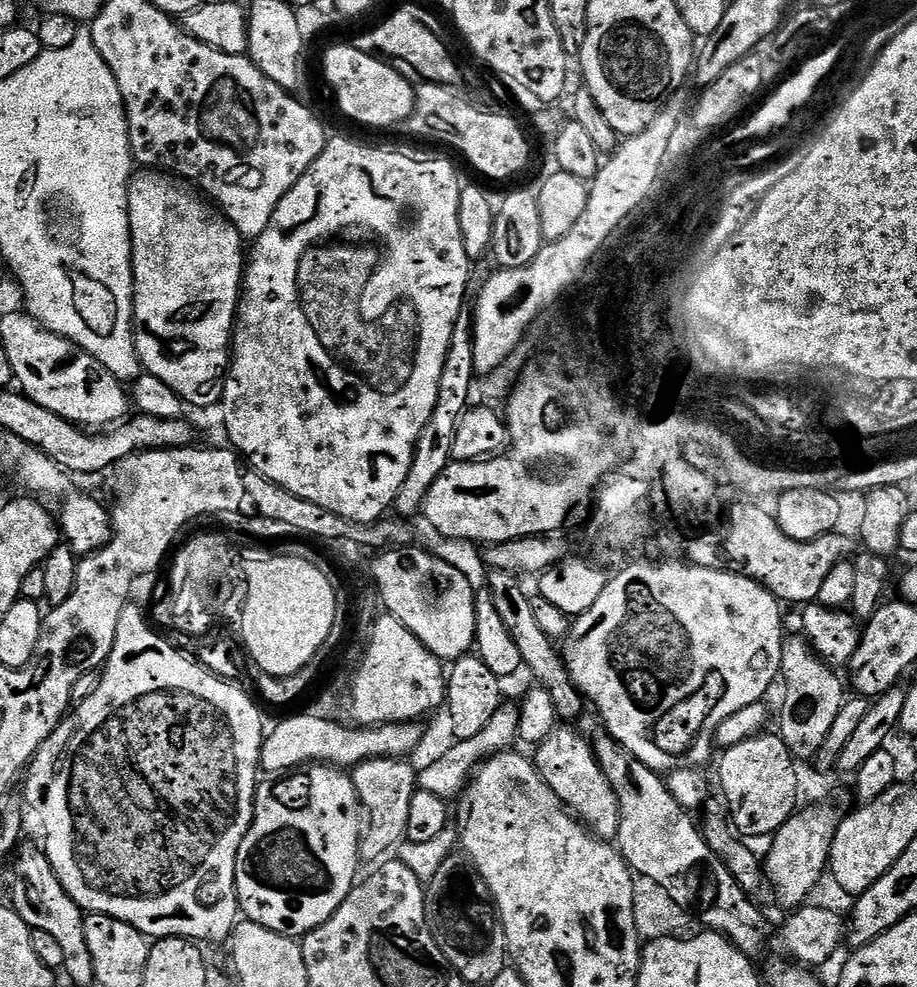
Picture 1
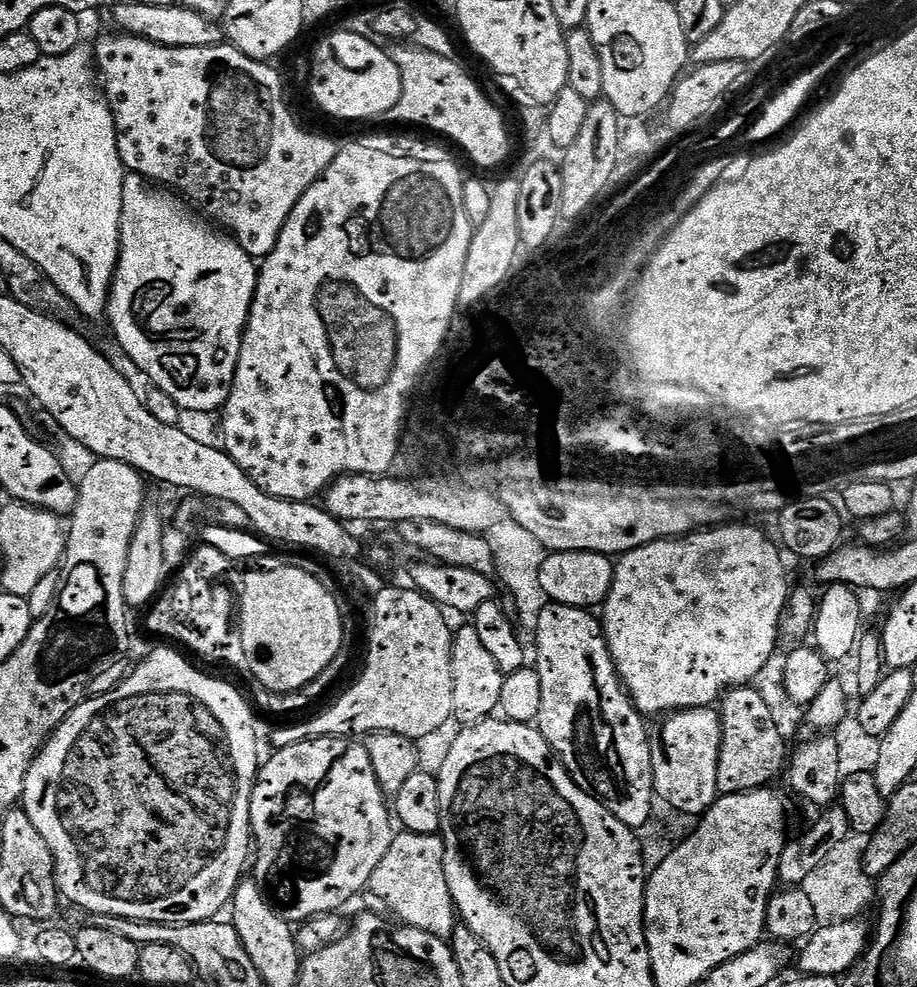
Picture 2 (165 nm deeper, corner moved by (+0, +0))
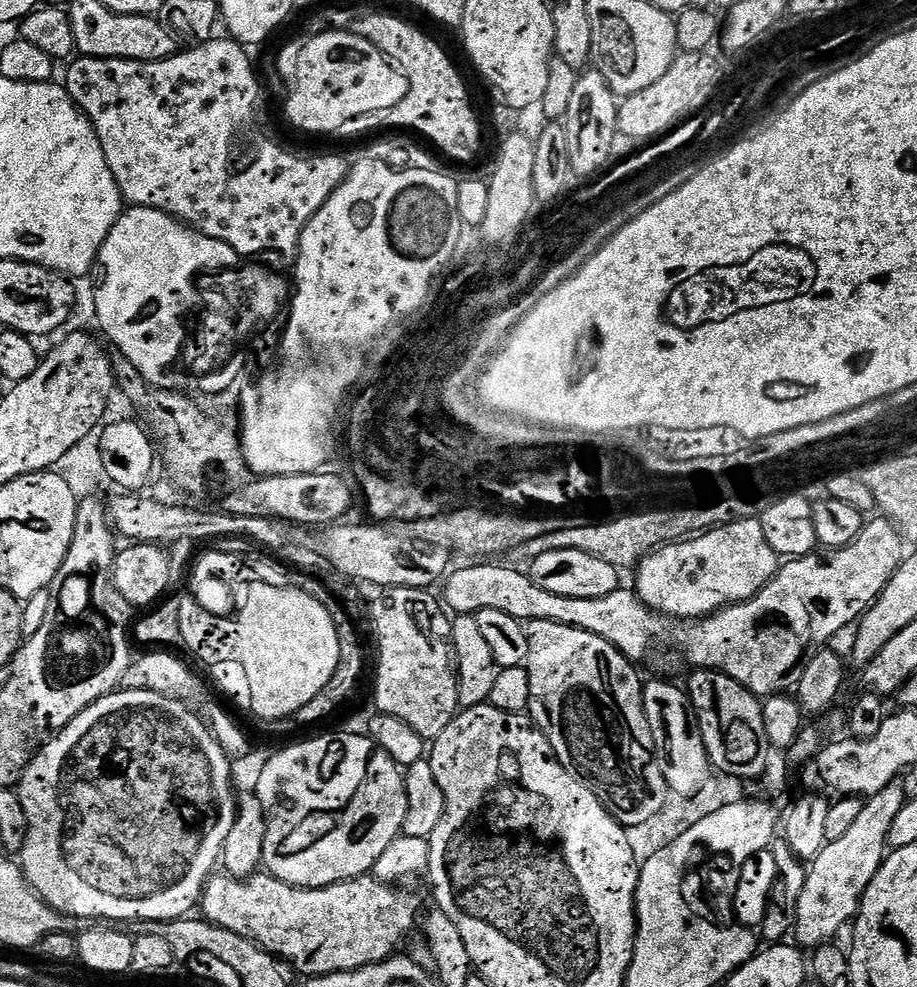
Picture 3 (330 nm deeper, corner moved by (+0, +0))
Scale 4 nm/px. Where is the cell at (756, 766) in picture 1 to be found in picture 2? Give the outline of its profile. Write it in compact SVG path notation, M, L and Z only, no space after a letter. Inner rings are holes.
M751 686L729 688L719 701L721 720L721 750L717 768L717 790L729 796L749 792L755 788L767 788L776 775L786 768L786 740L778 734L773 715L760 694Z

